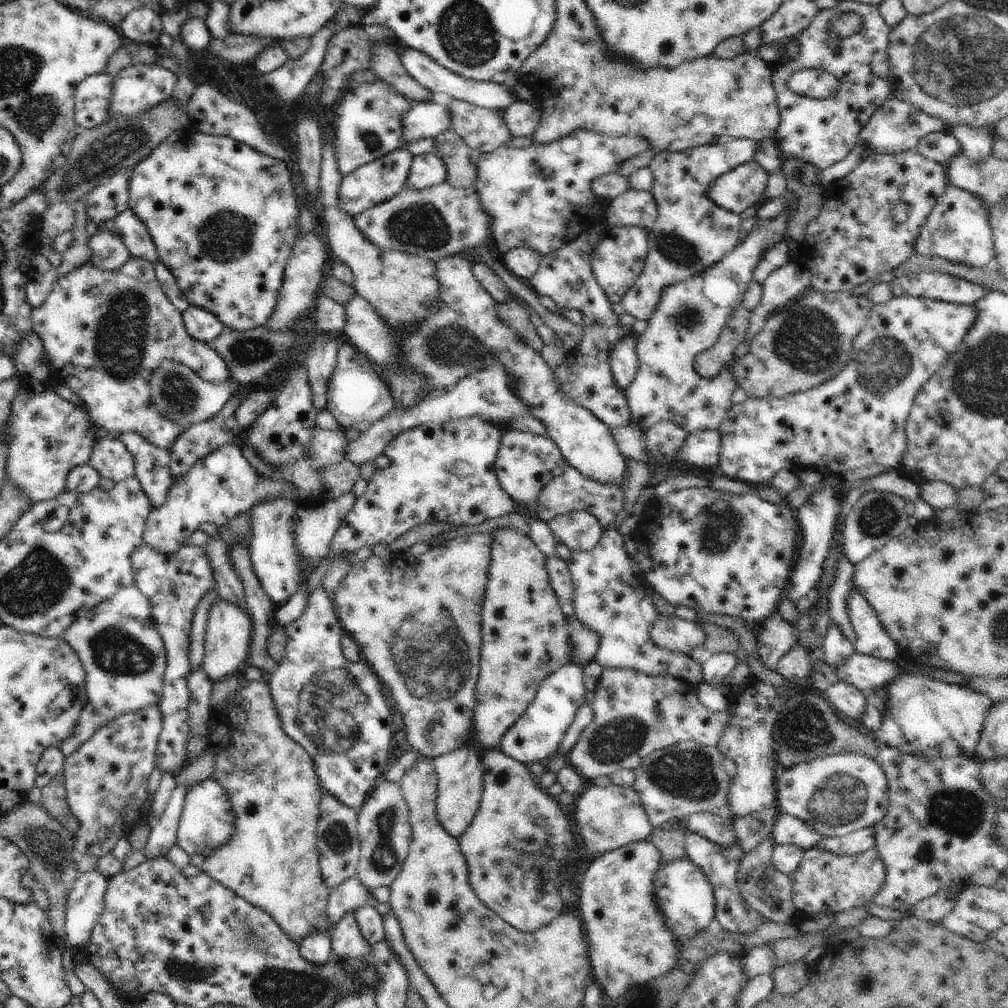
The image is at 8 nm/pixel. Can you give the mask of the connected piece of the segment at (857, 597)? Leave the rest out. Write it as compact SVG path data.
M855 586L847 596L844 610L856 634L855 651L886 661L899 661L897 643L885 632L874 608Z

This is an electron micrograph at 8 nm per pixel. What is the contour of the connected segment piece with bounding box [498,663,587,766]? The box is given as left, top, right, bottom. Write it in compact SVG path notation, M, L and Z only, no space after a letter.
M568 663L542 680L530 706L498 742L498 748L506 756L530 766L556 755L560 742L566 736L566 730L570 728L578 709L585 704L587 690L582 680L582 670L582 666Z

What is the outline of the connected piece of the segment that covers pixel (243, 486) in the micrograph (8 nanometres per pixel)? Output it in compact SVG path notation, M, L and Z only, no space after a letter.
M224 444L206 458L197 460L186 474L178 476L172 482L170 494L162 506L152 509L146 519L143 540L150 550L160 554L174 554L185 545L186 540L204 522L216 524L217 527L230 522L238 514L252 510L264 500L294 496L296 488L286 480L270 480L262 478L254 466L244 458L238 446Z

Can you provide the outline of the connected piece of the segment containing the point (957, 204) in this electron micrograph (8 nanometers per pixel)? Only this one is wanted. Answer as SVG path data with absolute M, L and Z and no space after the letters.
M951 187L945 189L922 224L913 253L926 258L937 256L954 264L968 265L968 268L986 267L996 256L988 206L970 192Z

